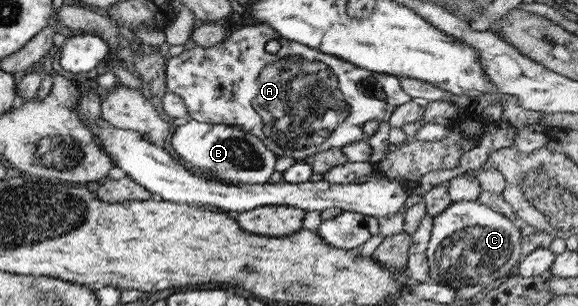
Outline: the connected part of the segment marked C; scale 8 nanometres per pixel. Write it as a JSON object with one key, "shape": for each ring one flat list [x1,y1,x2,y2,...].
{"shape":[[452,201,452,204,448,205,442,212,431,217,431,223,426,262,428,263,428,276,436,284,454,289,462,288,462,286,476,286,476,284,488,287,497,278,503,280,504,277,508,276,512,268,516,267,516,264,524,257,520,246,522,226,517,227,503,214,498,214,477,201]]}

